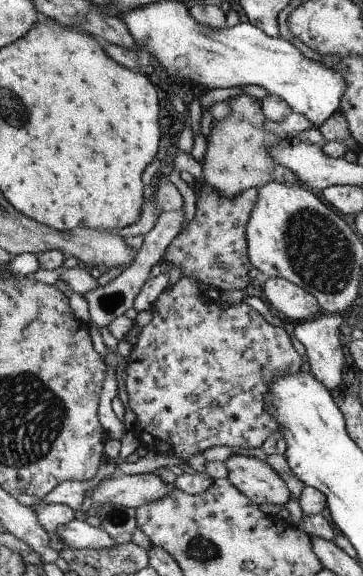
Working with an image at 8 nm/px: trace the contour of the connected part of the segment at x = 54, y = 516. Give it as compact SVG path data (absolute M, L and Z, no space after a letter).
M44 504L32 506L40 519L41 525L47 530L51 540L51 547L57 547L55 551L67 548L59 539L56 531L75 518L75 511L67 504Z

